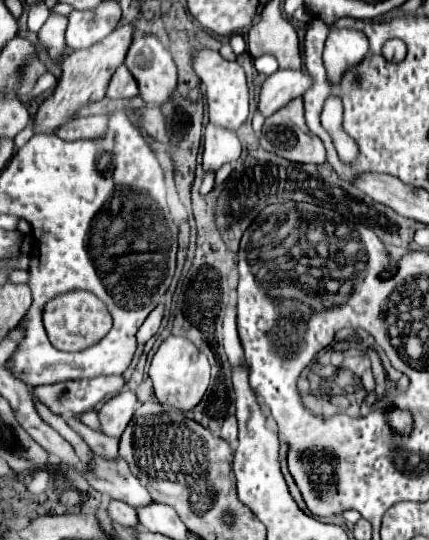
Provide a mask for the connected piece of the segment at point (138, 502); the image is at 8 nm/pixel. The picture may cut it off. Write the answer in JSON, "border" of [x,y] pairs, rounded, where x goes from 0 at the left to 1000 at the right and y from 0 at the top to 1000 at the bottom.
{"border":[[[219,844],[219,870],[200,878],[214,904],[228,911],[284,926],[312,941],[331,941],[354,930],[345,907],[322,896],[317,881],[308,881],[298,859],[289,852],[252,856],[233,844]]]}

